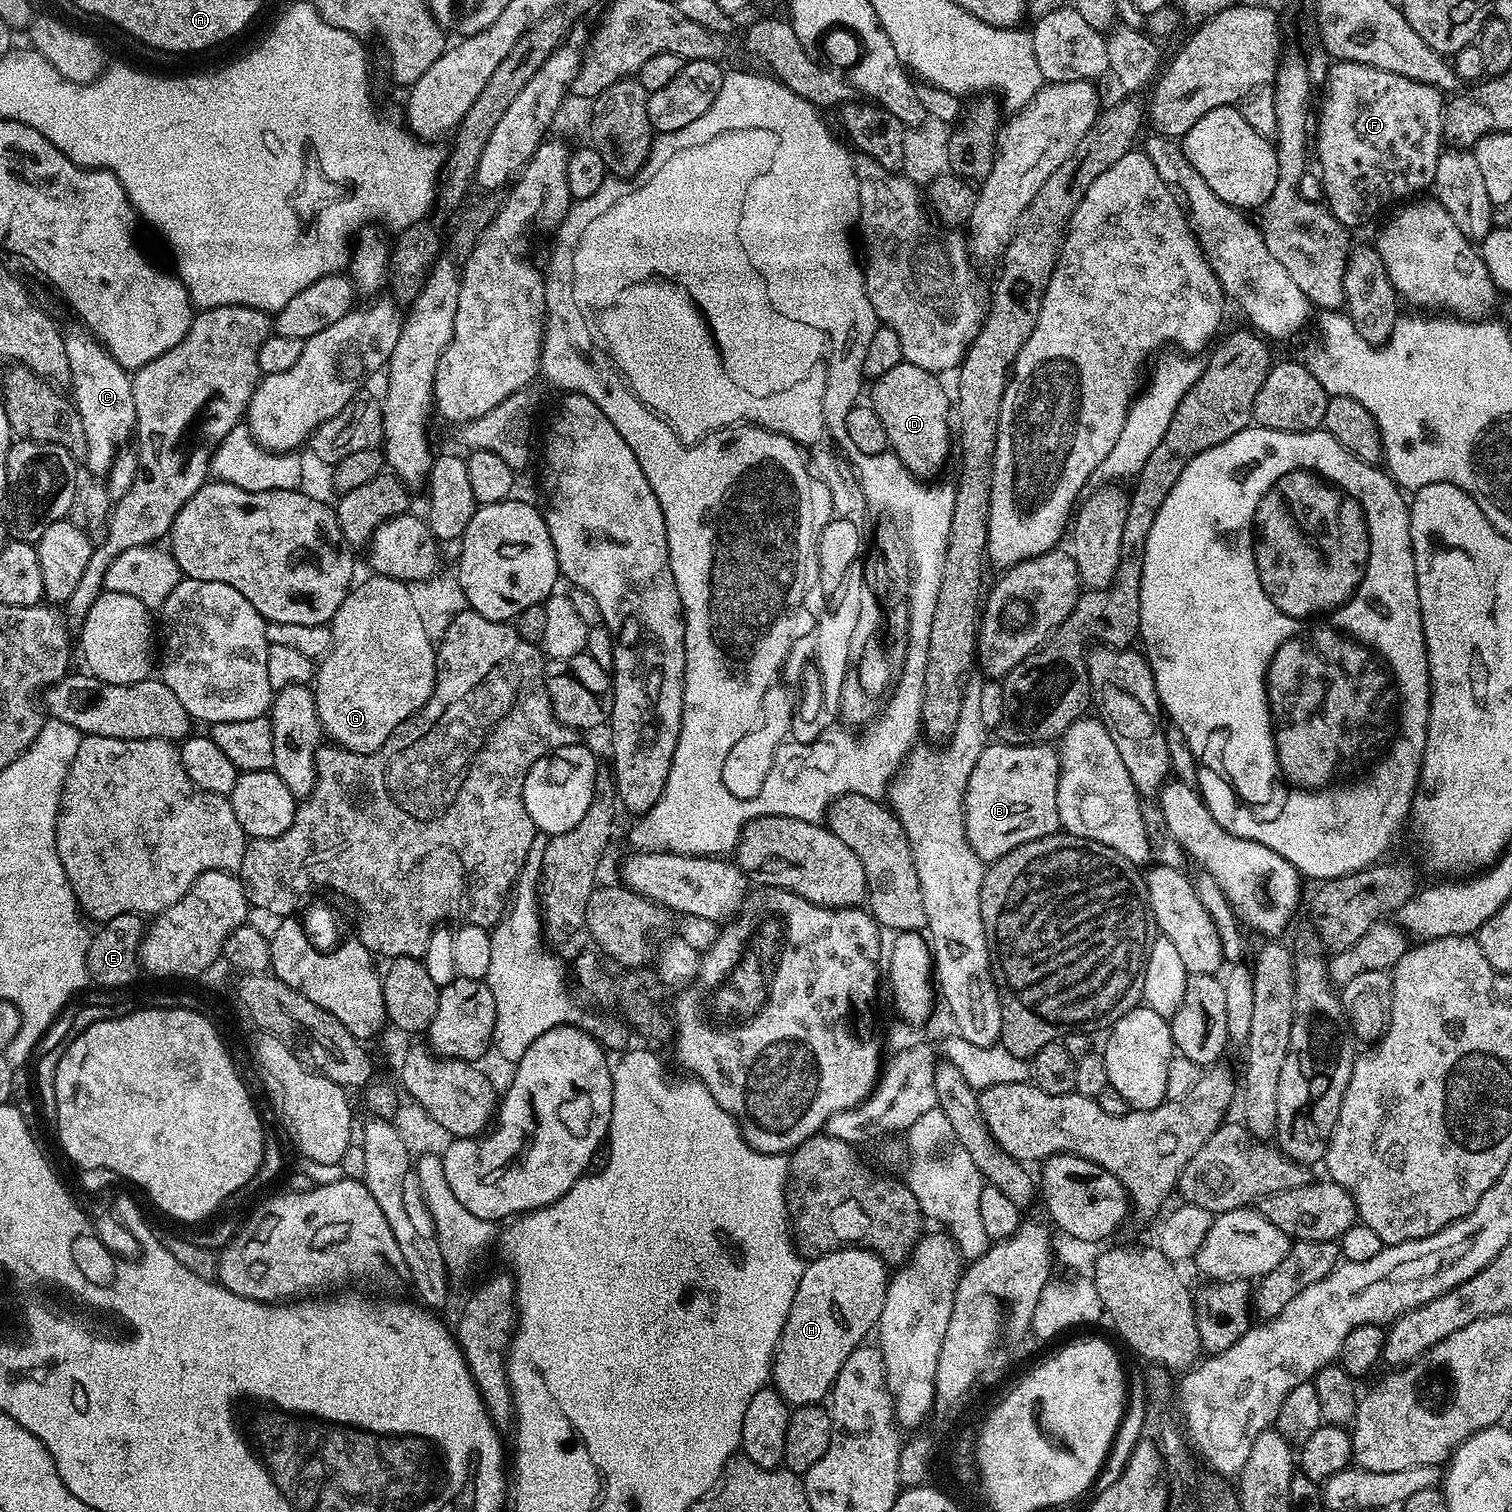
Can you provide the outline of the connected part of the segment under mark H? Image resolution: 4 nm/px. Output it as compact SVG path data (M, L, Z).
M839 1248L837 1252L828 1252L805 1263L798 1294L794 1294L794 1302L790 1302L790 1314L780 1335L776 1355L772 1357L771 1383L789 1406L820 1404L823 1396L825 1399L831 1393L838 1370L842 1370L842 1362L865 1343L864 1335L879 1325L889 1279L890 1272L884 1261L869 1248Z

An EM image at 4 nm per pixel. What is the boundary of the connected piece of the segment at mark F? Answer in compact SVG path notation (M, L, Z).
M1349 60L1331 66L1333 68L1324 80L1320 117L1314 120L1314 160L1320 163L1328 211L1345 228L1355 230L1367 220L1374 219L1383 208L1396 203L1399 205L1432 188L1444 140L1446 100L1441 91L1432 85L1387 73L1374 66L1355 64Z

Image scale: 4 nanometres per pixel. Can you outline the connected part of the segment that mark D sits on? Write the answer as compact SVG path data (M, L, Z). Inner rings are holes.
M901 362L870 384L870 407L878 418L882 418L888 447L900 459L905 470L917 478L937 477L934 475L943 470L948 451L954 448L954 432L948 429L950 392L940 385L940 380L937 373L922 370L922 366Z

